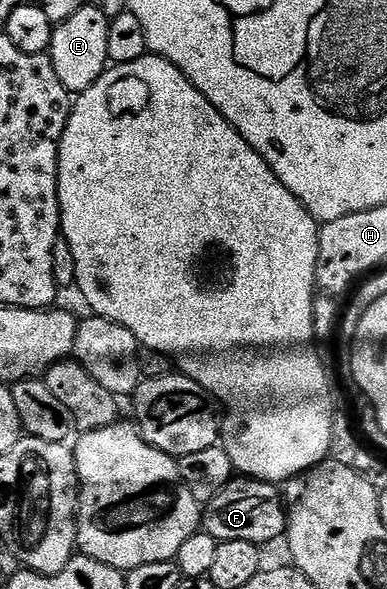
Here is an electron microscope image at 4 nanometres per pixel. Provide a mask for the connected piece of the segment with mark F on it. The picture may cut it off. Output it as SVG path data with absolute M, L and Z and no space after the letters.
M233 478L225 489L204 507L204 529L219 543L248 541L263 545L273 538L285 536L286 525L286 504L279 488L273 483L263 483L260 479Z

